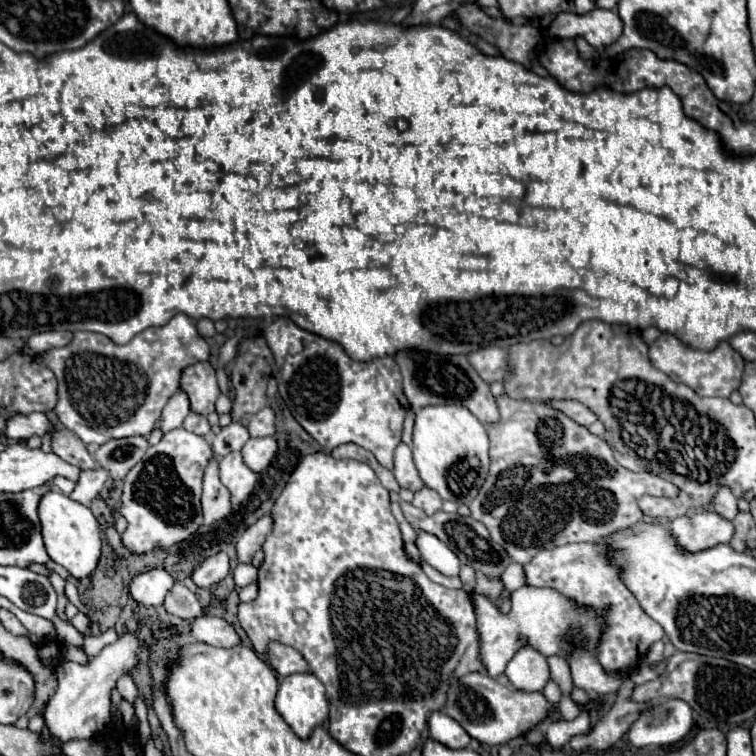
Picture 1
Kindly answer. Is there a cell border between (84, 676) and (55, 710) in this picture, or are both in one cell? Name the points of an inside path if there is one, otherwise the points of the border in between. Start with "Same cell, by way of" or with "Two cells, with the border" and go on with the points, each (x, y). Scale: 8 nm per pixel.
Same cell, by way of (69, 691)

